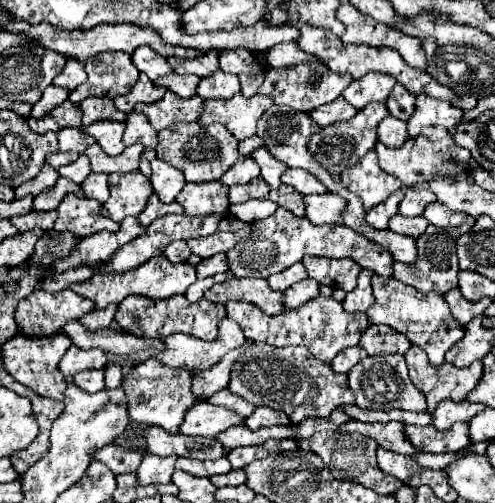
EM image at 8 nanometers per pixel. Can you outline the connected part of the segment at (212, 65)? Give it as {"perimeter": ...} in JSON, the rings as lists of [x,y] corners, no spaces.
{"perimeter":[[[208,51],[204,57],[198,59],[182,59],[182,57],[168,57],[170,67],[174,69],[174,73],[184,75],[184,73],[192,73],[198,77],[208,77],[214,71],[218,71],[218,51]]]}

